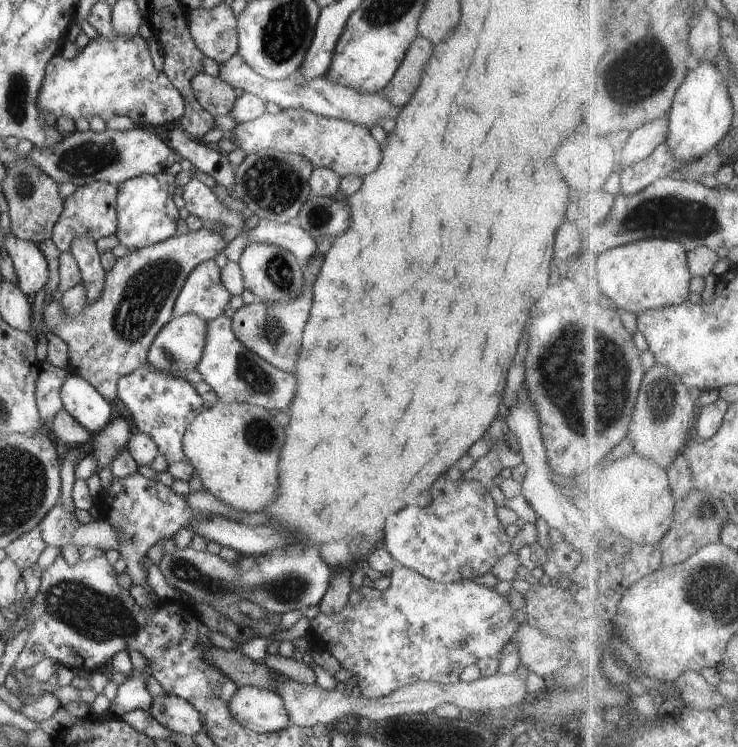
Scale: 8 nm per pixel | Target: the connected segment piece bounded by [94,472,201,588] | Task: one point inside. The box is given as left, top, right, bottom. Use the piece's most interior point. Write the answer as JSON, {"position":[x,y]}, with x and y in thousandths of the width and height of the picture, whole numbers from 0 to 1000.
{"position":[195,685]}

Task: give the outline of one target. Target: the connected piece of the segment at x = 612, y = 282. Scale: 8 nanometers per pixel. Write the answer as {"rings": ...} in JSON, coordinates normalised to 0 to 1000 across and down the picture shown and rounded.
{"rings":[[[875,320],[827,333],[812,341],[812,376],[824,406],[867,423],[875,416],[894,415],[908,408],[923,408],[935,402],[935,394],[939,391],[936,383],[942,369],[934,353],[934,337],[923,324],[908,320]]]}

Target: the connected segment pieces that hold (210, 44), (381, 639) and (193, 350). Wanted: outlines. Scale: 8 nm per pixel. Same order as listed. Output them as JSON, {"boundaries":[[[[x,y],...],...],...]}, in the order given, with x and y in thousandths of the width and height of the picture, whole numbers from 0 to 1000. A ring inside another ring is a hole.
{"boundaries":[[[[304,3],[286,12],[256,12],[253,33],[263,59],[276,76],[298,86],[321,71],[321,23]]],[[[545,756],[534,759],[527,772],[530,782],[523,790],[515,791],[507,786],[491,783],[485,790],[480,788],[473,795],[472,806],[461,819],[443,823],[440,819],[434,818],[427,827],[419,830],[420,851],[424,853],[424,869],[444,871],[461,886],[462,894],[474,897],[474,900],[485,908],[482,917],[488,921],[491,930],[500,936],[518,934],[531,929],[542,920],[557,917],[564,912],[615,916],[622,912],[626,897],[637,890],[645,890],[648,893],[652,906],[663,906],[673,902],[678,882],[688,867],[688,854],[691,854],[692,843],[695,842],[695,838],[692,842],[690,841],[690,829],[698,817],[695,817],[694,811],[688,807],[687,799],[678,798],[678,795],[672,794],[667,787],[652,784],[638,776],[611,780],[587,778],[572,771],[568,766]]],[[[248,420],[245,424],[234,424],[211,448],[203,462],[199,474],[199,485],[209,494],[233,502],[236,506],[248,506],[252,497],[266,497],[266,491],[275,475],[280,451],[280,436],[275,426],[264,420]]]]}

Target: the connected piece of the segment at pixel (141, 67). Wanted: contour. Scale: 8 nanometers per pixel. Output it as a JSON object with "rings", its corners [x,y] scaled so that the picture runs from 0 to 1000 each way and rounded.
{"rings":[[[134,46],[103,78],[88,79],[79,72],[65,82],[50,145],[57,155],[70,153],[77,159],[95,155],[100,162],[136,155],[145,163],[153,155],[173,155],[184,170],[209,173],[222,166],[240,166],[249,153],[251,137],[234,110],[209,91],[201,55],[188,46],[180,52]]]}

